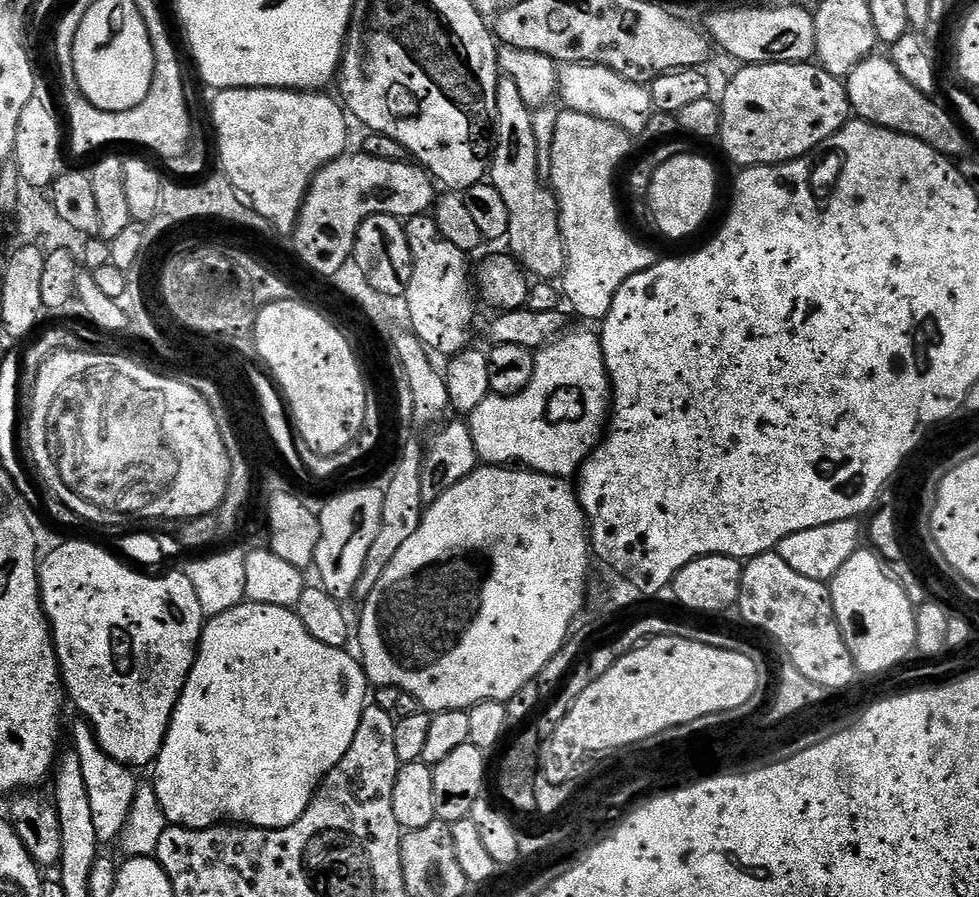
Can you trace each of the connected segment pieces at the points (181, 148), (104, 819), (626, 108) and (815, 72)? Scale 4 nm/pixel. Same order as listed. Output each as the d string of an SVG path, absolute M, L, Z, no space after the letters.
M165 19L160 28L152 28L150 46L154 50L154 78L150 84L150 94L130 110L121 112L101 112L99 108L89 107L88 124L92 129L88 132L84 144L88 148L100 148L103 144L137 144L140 148L149 148L160 156L165 156L171 162L179 161L180 157L189 151L188 143L192 140L192 116L188 113L188 92L184 89L184 68L180 65L180 52L172 41L169 21Z
M83 718L76 720L72 728L74 738L72 748L78 754L82 778L85 779L86 791L89 792L94 831L98 835L100 844L107 846L108 843L112 841L115 843L121 837L121 832L126 825L131 806L135 800L138 780L135 780L133 776L135 773L127 765L119 763L105 754L87 720Z
M565 64L559 69L559 99L564 99L563 107L569 112L578 114L590 114L594 118L602 118L622 131L627 132L629 137L639 138L642 130L646 130L646 122L650 122L652 113L652 94L643 84L635 84L610 70L601 64Z
M812 62L803 64L750 64L739 69L741 72L724 88L724 100L719 101L720 106L720 135L718 144L724 147L724 152L739 166L759 166L762 164L784 164L787 160L796 160L800 156L806 156L809 152L816 151L822 142L826 142L839 132L850 119L848 106L848 89L845 81L839 76L826 74L826 70Z

